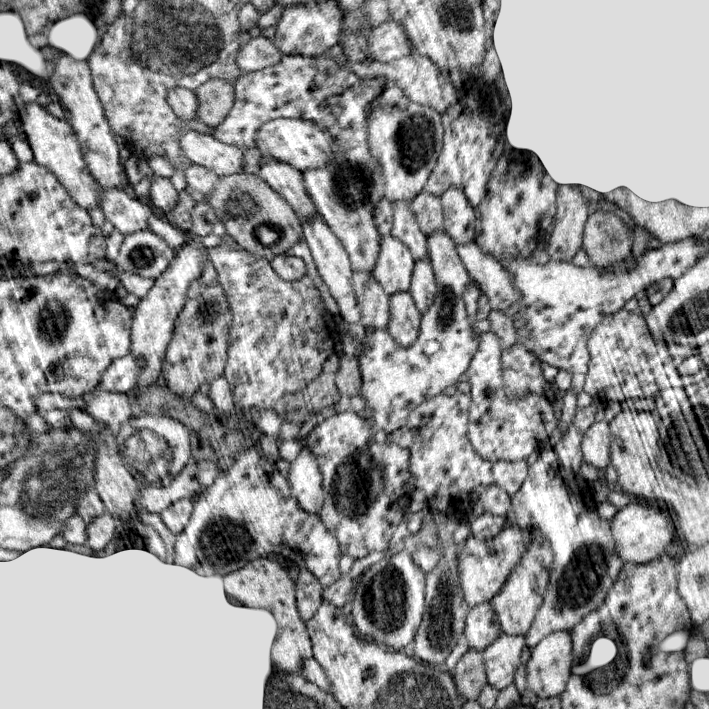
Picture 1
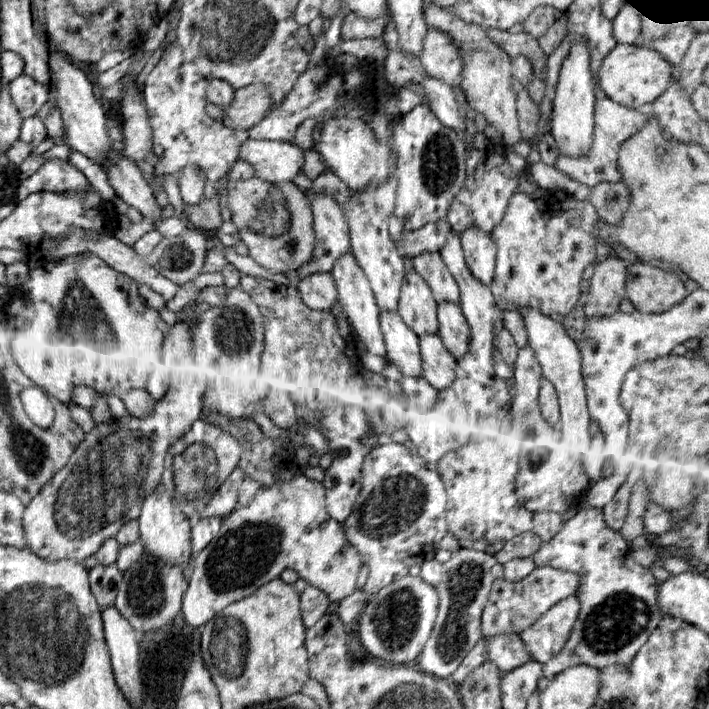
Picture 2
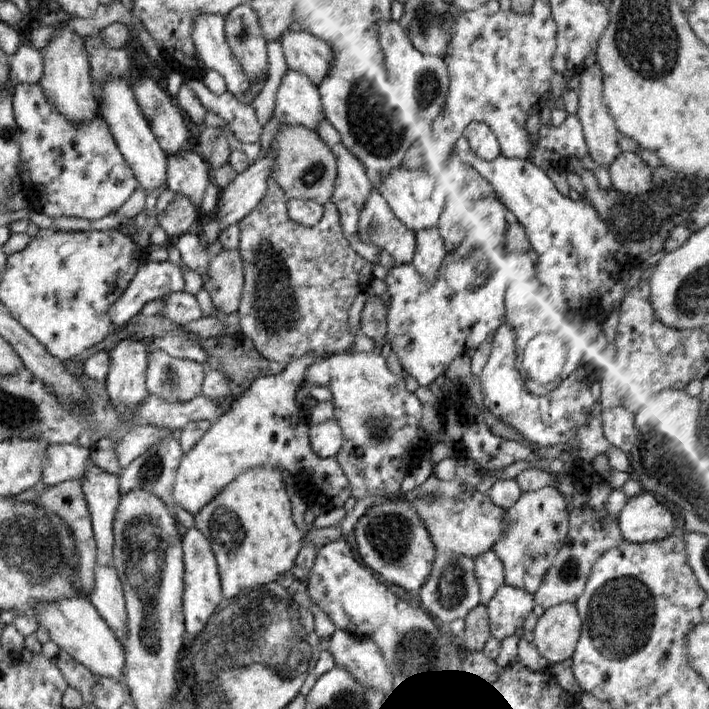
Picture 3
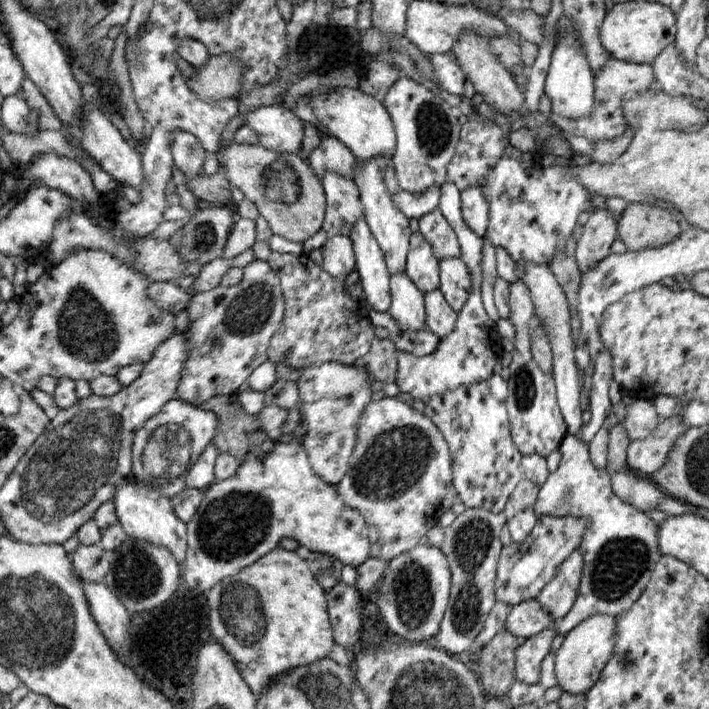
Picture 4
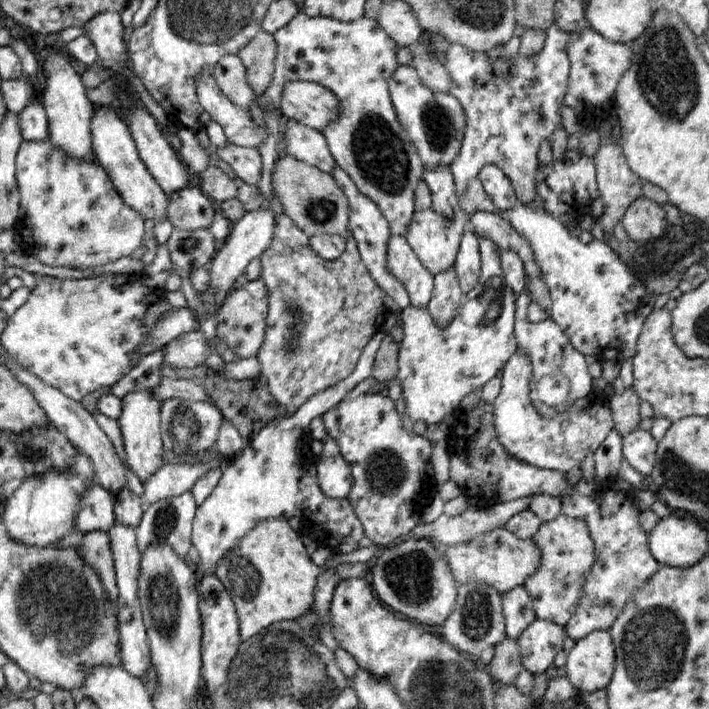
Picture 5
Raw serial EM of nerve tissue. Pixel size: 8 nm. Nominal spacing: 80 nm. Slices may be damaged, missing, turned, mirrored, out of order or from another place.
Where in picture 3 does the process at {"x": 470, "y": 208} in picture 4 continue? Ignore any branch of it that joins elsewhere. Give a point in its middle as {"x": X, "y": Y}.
{"x": 484, "y": 142}

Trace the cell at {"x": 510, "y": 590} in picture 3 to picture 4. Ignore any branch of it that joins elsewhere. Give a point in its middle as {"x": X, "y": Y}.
{"x": 531, "y": 654}

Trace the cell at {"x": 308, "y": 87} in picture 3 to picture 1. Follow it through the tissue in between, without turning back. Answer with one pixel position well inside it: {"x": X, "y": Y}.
{"x": 281, "y": 178}

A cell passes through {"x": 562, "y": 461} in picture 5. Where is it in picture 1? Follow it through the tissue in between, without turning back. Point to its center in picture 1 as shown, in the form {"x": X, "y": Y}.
{"x": 508, "y": 427}

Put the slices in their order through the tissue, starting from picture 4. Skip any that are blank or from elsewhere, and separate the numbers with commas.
4, 2, 1, 5, 3

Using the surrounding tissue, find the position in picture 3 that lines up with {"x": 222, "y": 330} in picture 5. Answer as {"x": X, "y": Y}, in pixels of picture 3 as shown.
{"x": 202, "y": 291}

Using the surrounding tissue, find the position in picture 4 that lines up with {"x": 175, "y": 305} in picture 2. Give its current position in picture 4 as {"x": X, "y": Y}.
{"x": 194, "y": 293}

